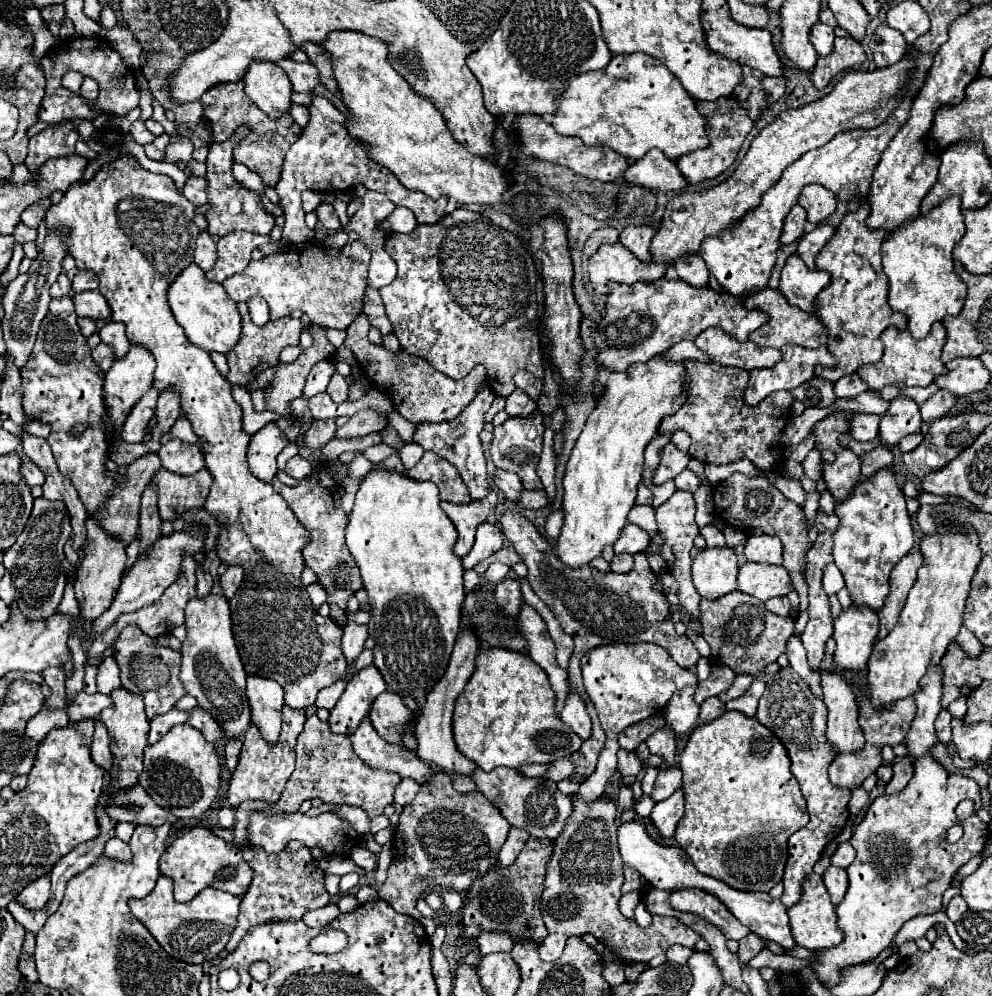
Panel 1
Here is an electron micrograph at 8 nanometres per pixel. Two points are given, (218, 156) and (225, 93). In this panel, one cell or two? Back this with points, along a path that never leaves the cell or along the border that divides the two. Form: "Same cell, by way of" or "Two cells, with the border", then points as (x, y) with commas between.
Two cells, with the border (211, 143), (226, 142), (226, 140), (229, 140), (233, 136), (233, 133), (235, 133), (235, 131), (238, 131), (238, 128), (241, 127)

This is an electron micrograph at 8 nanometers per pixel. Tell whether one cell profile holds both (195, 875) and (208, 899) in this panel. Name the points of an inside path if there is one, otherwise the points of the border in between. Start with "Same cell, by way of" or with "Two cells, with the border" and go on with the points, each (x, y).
Two cells, with the border (161, 875), (172, 879), (173, 897), (176, 902), (191, 902), (202, 890), (209, 887), (235, 894), (236, 896), (243, 895)

